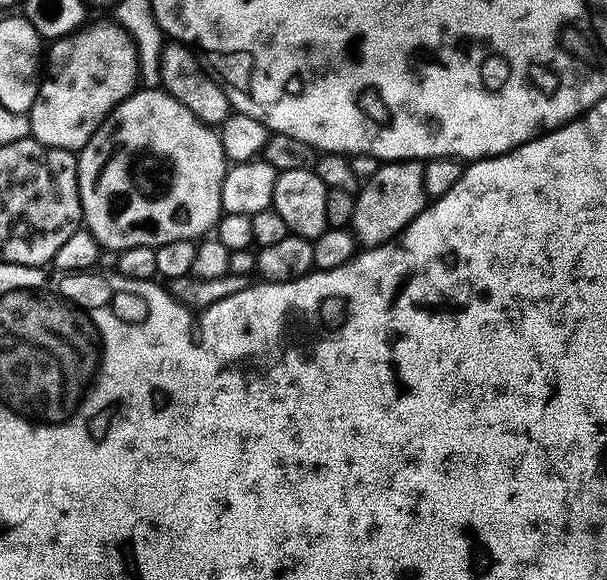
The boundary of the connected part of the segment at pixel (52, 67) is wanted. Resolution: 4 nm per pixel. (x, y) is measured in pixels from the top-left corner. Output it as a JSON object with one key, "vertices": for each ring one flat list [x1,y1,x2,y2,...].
{"vertices":[[110,20,102,25,86,24,50,45,49,66,44,66,45,78,40,78,37,97,27,114,29,131,44,145,79,151,105,122,113,106,138,88,137,44,128,30]]}

